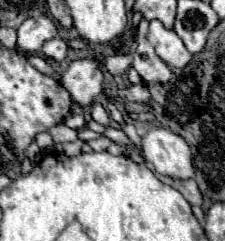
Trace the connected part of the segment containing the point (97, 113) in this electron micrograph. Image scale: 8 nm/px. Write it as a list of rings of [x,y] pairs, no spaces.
[[[94,103],[94,105],[92,105],[92,119],[94,119],[96,123],[104,125],[104,127],[110,123],[110,115],[108,115],[108,111],[106,111],[100,103]]]

